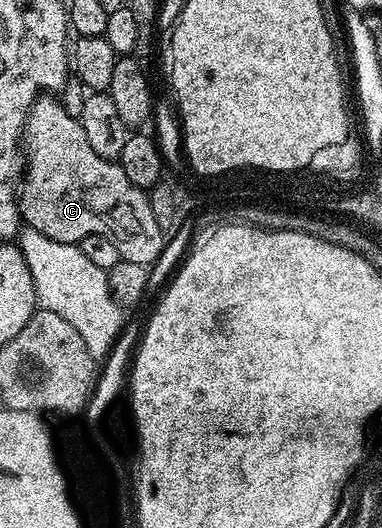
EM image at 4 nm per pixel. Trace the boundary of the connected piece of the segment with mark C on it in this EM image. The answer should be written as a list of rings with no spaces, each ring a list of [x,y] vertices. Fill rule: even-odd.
[[[55,96],[37,97],[24,120],[26,168],[18,185],[23,224],[50,239],[58,239],[58,243],[71,245],[86,239],[86,235],[106,235],[118,247],[120,260],[152,267],[164,249],[166,235],[154,220],[154,211],[150,211],[148,193],[126,179],[120,164],[96,154],[79,120],[52,97]]]

